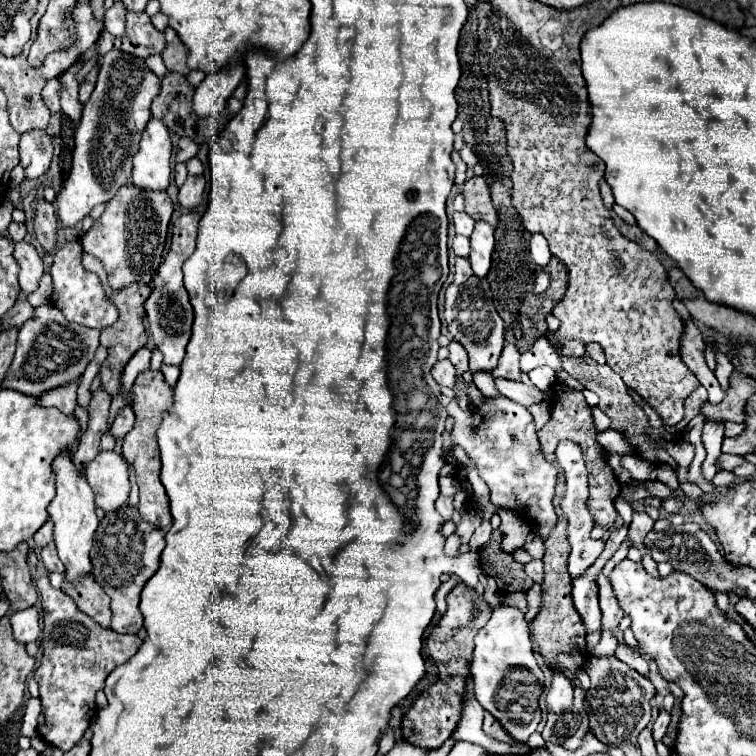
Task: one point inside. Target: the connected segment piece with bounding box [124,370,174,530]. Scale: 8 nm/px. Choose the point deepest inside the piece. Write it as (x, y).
(153, 398)

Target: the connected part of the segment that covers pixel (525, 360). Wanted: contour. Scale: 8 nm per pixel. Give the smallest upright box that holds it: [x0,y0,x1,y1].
[520,336,560,372]

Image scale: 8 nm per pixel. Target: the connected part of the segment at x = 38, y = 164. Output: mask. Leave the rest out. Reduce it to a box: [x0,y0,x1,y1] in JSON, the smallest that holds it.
[20,130,52,180]

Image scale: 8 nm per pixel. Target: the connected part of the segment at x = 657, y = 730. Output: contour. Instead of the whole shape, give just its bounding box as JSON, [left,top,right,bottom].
[652,710,670,742]

